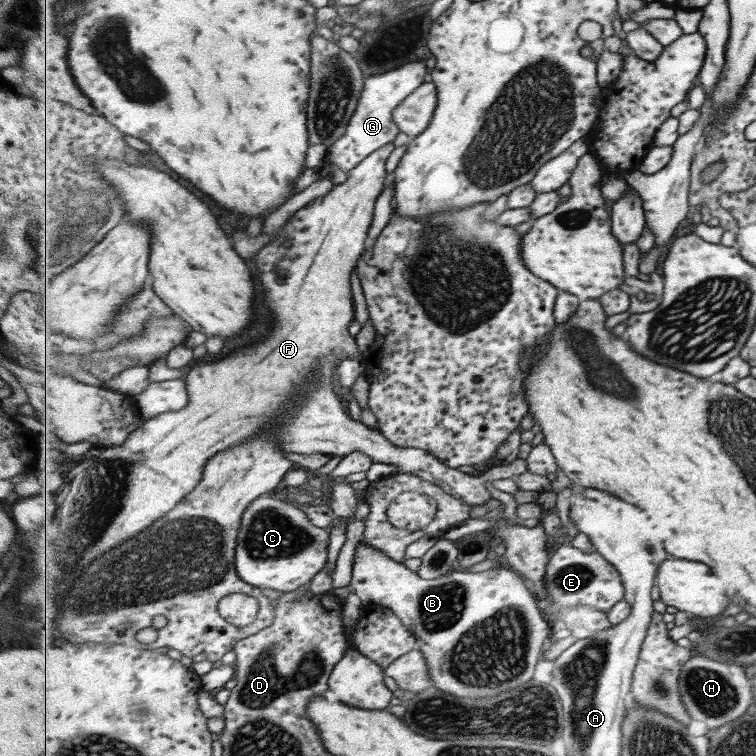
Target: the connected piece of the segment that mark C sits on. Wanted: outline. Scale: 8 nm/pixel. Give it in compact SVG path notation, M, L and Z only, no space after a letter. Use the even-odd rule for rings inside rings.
M268 493L255 499L255 502L251 503L250 508L242 515L242 527L236 548L236 568L239 577L253 586L286 593L308 585L327 566L327 552L329 552L329 531L311 524L305 511L299 510L293 502L289 504L289 502L277 500Z

